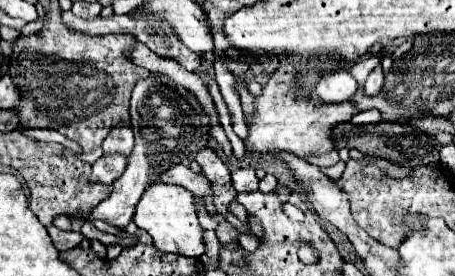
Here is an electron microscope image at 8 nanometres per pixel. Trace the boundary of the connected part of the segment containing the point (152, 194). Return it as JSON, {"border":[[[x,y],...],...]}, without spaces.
{"border":[[[153,183],[149,189],[143,193],[135,217],[135,225],[143,231],[147,231],[153,239],[153,245],[159,251],[165,253],[177,253],[185,257],[201,257],[205,253],[205,239],[203,239],[203,227],[197,221],[197,207],[195,207],[195,197],[177,185],[167,185],[167,183]]]}

